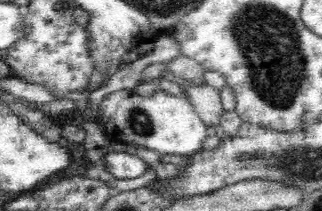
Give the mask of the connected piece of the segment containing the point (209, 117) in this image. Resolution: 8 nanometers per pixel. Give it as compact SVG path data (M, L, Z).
M177 79L179 87L183 89L183 96L197 110L208 126L219 124L219 118L225 110L222 104L221 92L205 80L189 81Z

